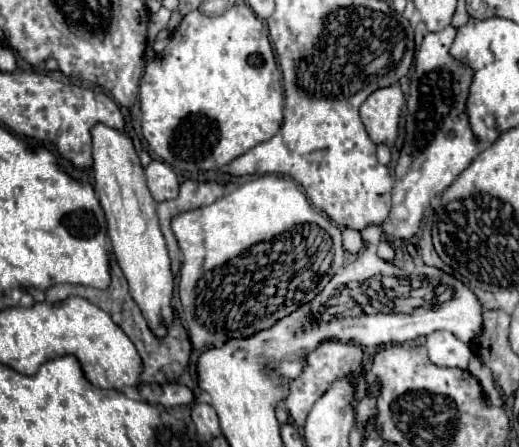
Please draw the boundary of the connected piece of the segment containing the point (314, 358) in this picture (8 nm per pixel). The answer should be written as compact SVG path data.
M323 342L323 344L317 346L317 350L309 352L305 370L303 370L303 374L297 380L291 382L291 394L285 400L285 406L289 408L289 414L291 414L291 418L295 420L297 426L303 426L305 424L305 418L307 418L311 406L331 386L331 382L335 378L345 376L349 372L361 374L361 358L363 358L363 352L361 352L359 346L341 344L341 342Z

